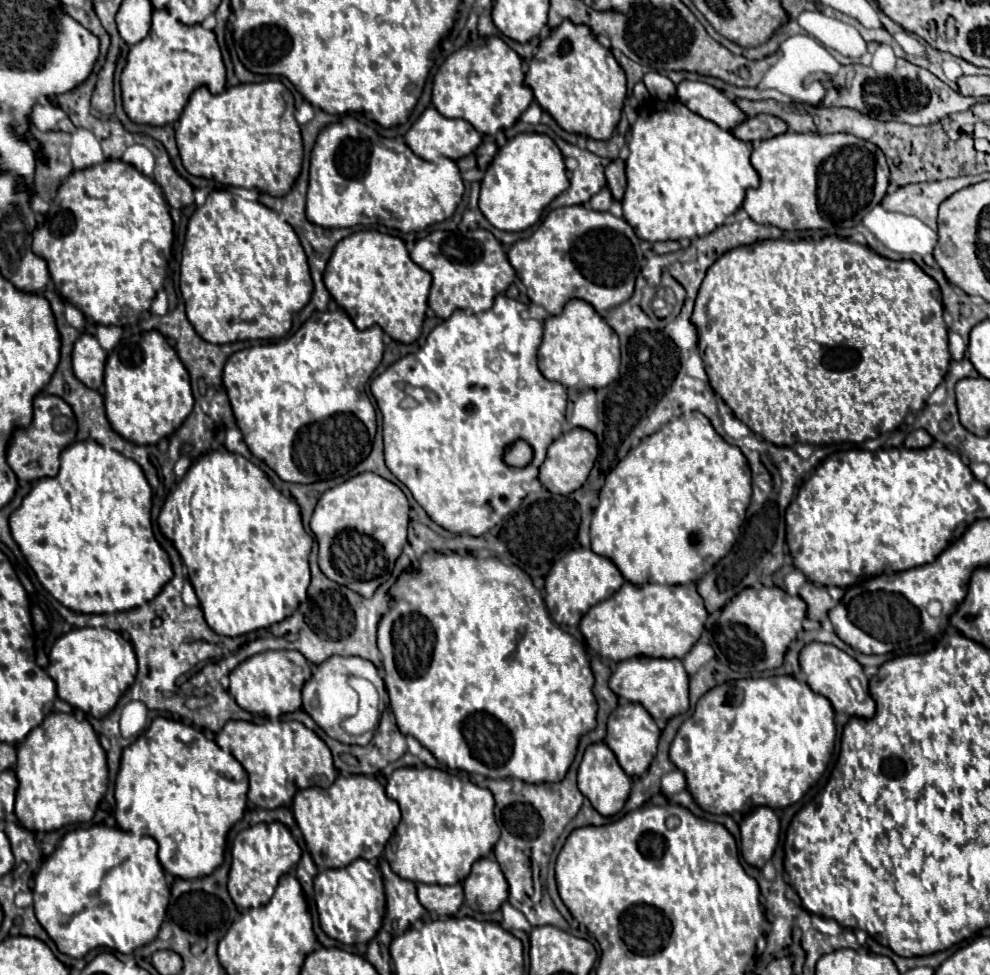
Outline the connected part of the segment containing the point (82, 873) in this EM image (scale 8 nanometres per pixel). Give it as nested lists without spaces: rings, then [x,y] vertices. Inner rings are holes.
[[[96,824],[92,828],[78,828],[68,832],[54,854],[50,854],[34,878],[33,909],[38,922],[54,940],[62,954],[82,958],[94,948],[108,948],[122,954],[152,942],[158,936],[168,906],[168,884],[164,870],[156,856],[158,844],[150,836],[130,836],[118,828]]]

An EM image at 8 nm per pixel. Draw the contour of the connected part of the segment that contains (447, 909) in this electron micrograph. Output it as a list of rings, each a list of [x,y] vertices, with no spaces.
[[[418,884],[418,900],[428,912],[434,912],[438,916],[454,916],[462,906],[464,892],[460,884]]]

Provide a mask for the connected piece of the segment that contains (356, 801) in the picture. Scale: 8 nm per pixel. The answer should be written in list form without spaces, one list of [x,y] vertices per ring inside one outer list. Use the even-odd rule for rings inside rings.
[[[338,776],[328,790],[300,790],[294,798],[292,810],[312,860],[320,870],[344,868],[356,858],[380,858],[388,838],[400,824],[398,804],[388,800],[384,786],[376,778],[368,776]]]

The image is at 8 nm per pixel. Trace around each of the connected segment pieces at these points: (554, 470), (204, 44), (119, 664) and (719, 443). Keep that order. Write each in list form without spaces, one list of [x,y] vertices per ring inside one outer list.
[[[572,428],[570,432],[562,434],[558,440],[554,440],[550,444],[548,456],[546,456],[544,464],[540,466],[540,480],[554,494],[570,494],[586,482],[586,478],[596,462],[596,456],[598,456],[596,436],[586,428]]]
[[[156,10],[150,34],[130,48],[120,76],[124,112],[136,124],[170,126],[178,122],[190,94],[200,86],[206,86],[212,94],[220,94],[226,88],[226,70],[214,32],[200,24],[184,26],[168,12]]]
[[[74,628],[54,642],[46,672],[56,682],[60,700],[94,718],[104,718],[132,686],[136,678],[136,654],[132,644],[118,632],[108,628]]]
[[[684,414],[672,422],[668,422],[660,432],[644,438],[608,476],[606,476],[606,484],[600,490],[600,502],[598,508],[594,510],[592,516],[592,526],[590,526],[590,538],[592,538],[592,550],[600,556],[606,556],[608,560],[612,560],[616,564],[616,568],[620,570],[620,574],[630,582],[630,584],[646,584],[646,582],[656,582],[656,584],[668,584],[668,586],[676,586],[676,584],[684,584],[690,586],[696,580],[700,580],[720,558],[724,558],[732,544],[738,538],[740,526],[744,522],[746,516],[746,508],[750,504],[752,498],[752,474],[748,472],[748,462],[744,458],[744,454],[740,452],[740,448],[728,444],[710,424],[710,420],[706,416],[700,414]]]

